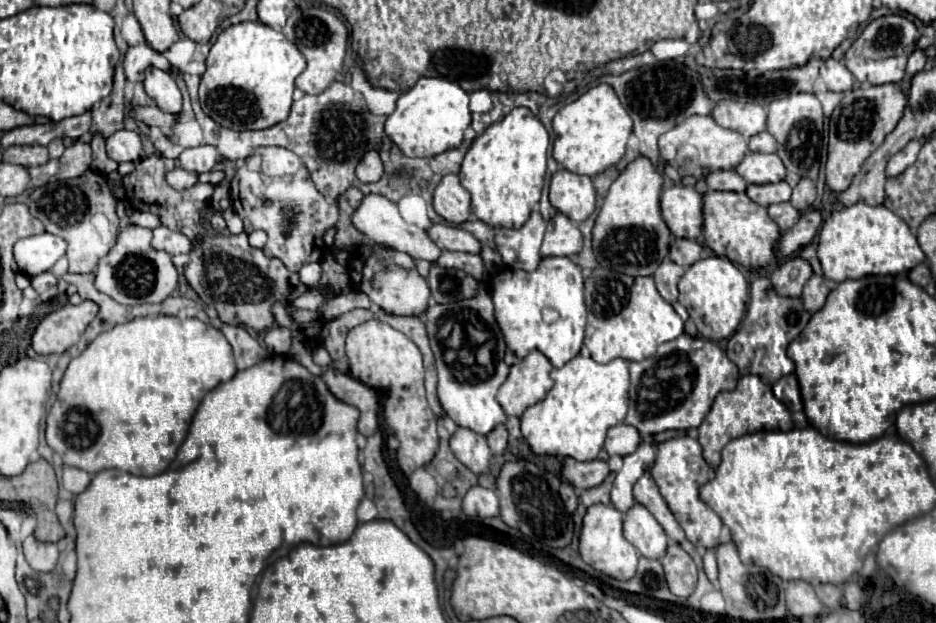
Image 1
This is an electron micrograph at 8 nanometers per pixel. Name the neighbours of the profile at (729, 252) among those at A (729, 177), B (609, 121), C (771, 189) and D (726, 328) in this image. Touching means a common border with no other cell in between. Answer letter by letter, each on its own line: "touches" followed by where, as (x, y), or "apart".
A: touches (727, 190)
B: apart
C: touches (753, 201)
D: touches (722, 256)

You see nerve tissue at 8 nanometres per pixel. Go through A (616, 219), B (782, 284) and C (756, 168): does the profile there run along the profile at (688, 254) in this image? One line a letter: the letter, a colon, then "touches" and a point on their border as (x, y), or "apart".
A: touches (669, 247)
B: apart
C: apart

